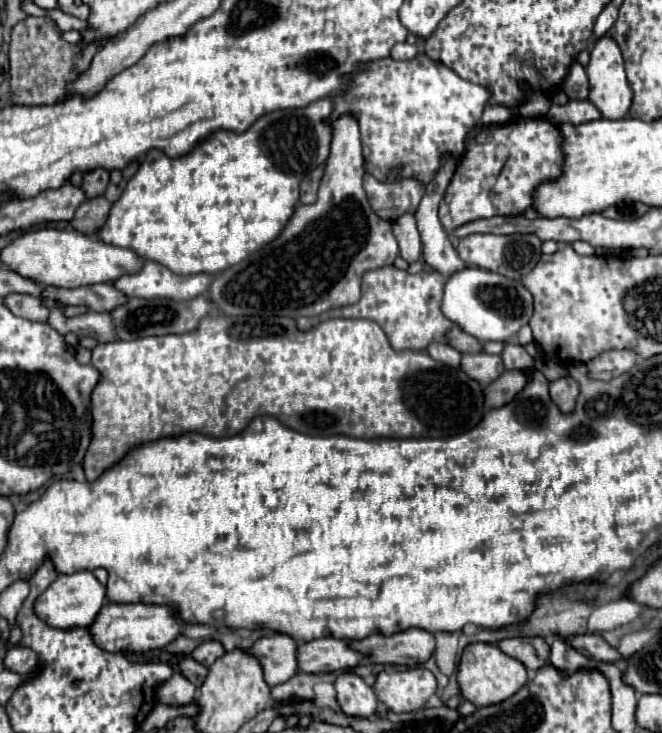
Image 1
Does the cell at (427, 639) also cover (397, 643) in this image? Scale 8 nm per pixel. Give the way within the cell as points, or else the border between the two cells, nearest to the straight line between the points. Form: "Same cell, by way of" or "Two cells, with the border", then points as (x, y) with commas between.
Same cell, by way of (397, 640)

